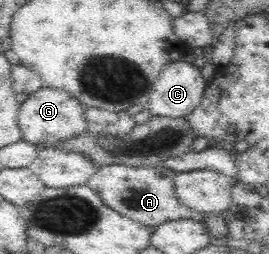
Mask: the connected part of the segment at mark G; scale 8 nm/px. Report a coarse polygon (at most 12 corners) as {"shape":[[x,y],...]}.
{"shape":[[42,86],[18,110],[23,140],[45,149],[88,130],[85,107]]}

